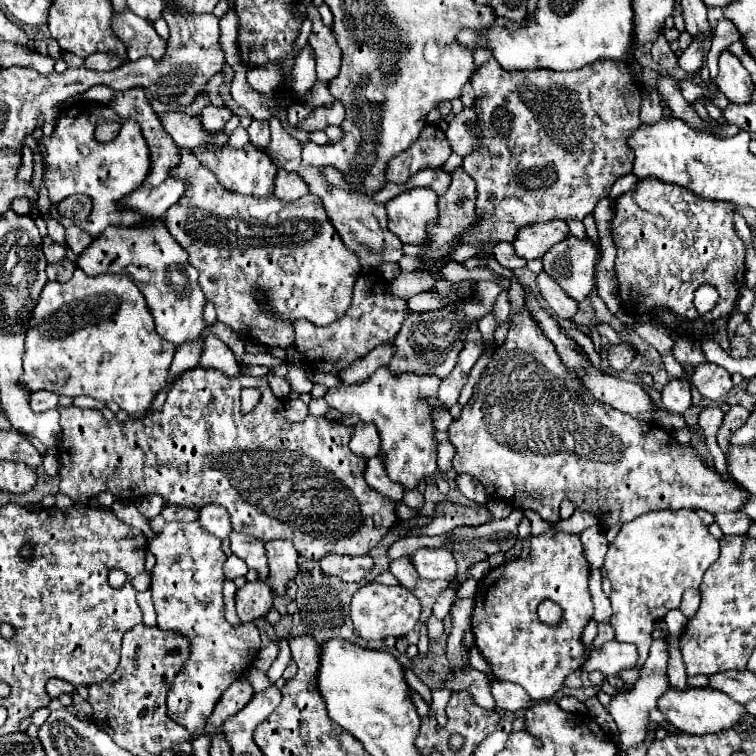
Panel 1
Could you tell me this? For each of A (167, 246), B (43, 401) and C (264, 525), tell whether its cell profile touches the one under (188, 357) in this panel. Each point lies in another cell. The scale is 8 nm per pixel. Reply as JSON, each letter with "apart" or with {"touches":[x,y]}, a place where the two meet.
{"A":{"touches":[187,341]},"B":"apart","C":{"touches":[185,370]}}

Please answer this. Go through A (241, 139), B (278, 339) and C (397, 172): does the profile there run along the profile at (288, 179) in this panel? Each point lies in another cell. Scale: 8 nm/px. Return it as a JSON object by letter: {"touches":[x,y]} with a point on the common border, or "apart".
{"A":"apart","B":{"touches":[290,200]},"C":"apart"}

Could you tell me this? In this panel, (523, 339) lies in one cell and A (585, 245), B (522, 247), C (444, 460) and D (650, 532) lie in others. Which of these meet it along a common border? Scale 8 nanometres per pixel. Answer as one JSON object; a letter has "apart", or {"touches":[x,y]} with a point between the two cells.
{"A":"apart","B":"apart","C":{"touches":[454,452]},"D":{"touches":[658,510]}}

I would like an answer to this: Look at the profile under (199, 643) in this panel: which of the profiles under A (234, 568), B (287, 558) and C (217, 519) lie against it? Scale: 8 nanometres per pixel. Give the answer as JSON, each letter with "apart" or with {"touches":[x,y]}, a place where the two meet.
{"A":{"touches":[222,568]},"B":"apart","C":{"touches":[207,531]}}

